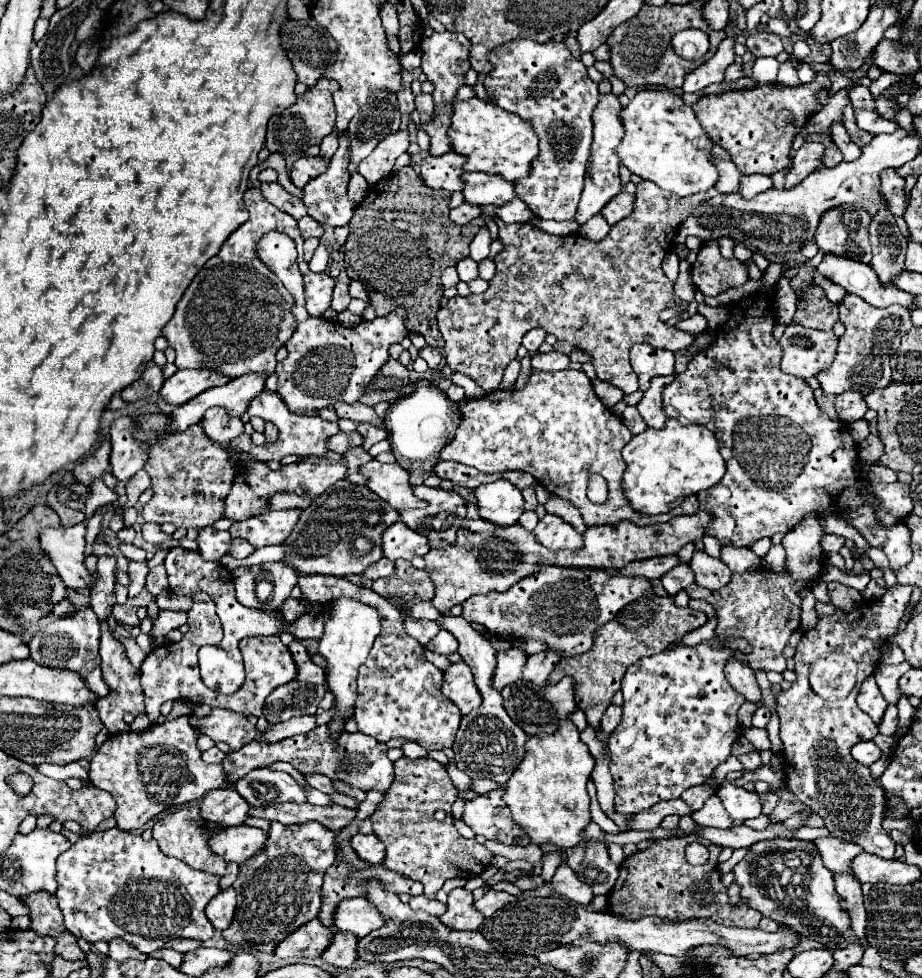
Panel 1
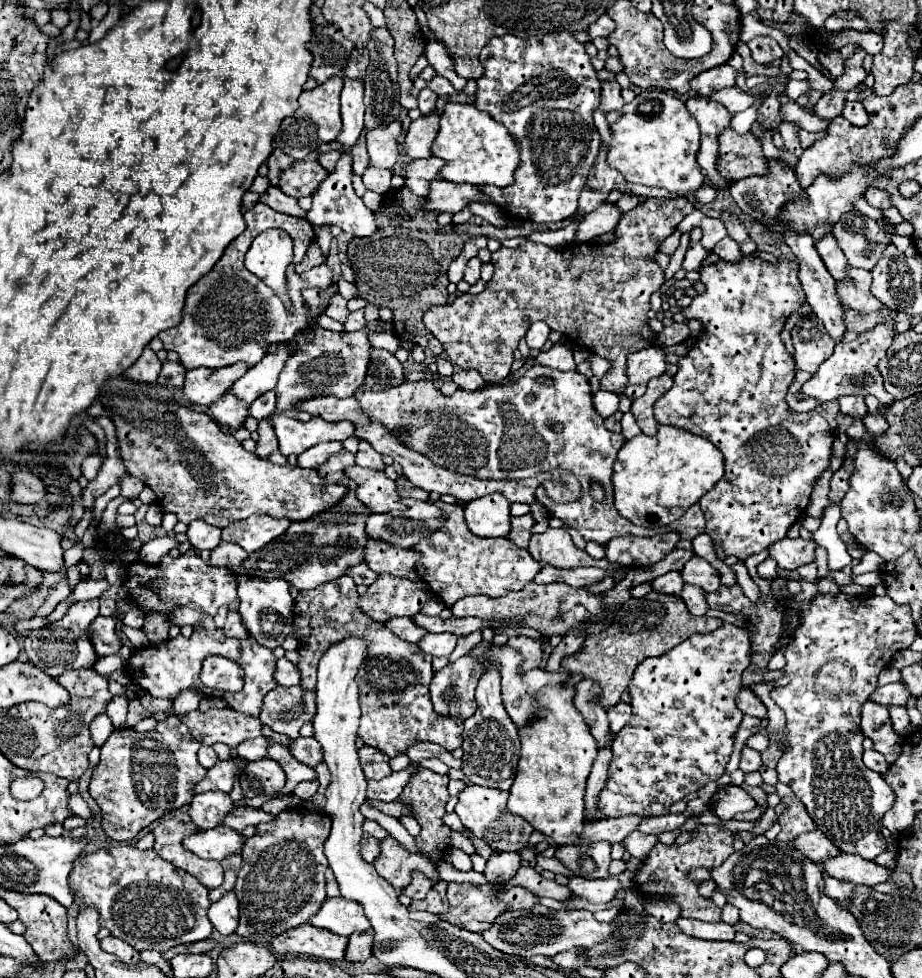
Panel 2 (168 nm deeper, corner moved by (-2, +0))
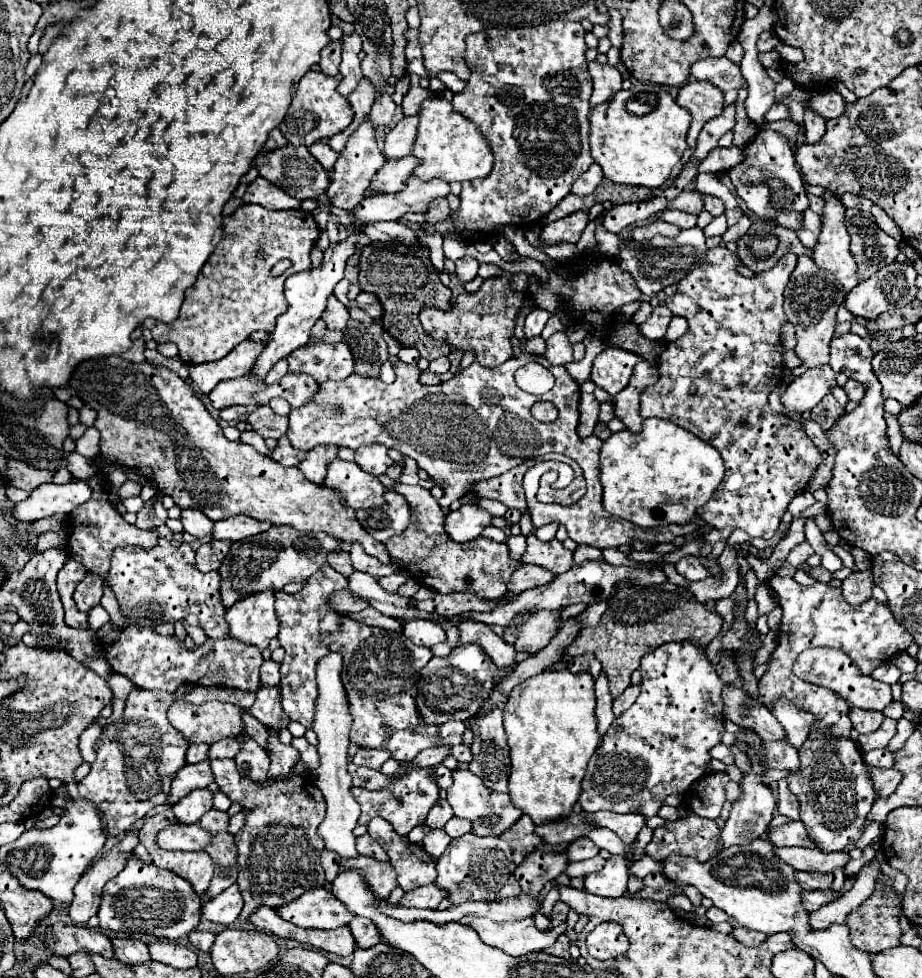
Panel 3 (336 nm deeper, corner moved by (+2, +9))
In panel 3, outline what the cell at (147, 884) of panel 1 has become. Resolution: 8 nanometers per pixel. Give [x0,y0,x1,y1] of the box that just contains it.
[98,856,200,940]

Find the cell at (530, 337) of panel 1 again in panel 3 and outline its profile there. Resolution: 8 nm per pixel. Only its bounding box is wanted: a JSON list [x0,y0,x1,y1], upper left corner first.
[524,308,552,338]

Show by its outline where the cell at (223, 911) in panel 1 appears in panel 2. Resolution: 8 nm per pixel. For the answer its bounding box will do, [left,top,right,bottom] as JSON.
[208,891,238,935]

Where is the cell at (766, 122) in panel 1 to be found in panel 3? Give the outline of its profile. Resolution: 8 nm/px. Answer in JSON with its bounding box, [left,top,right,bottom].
[700,146,744,174]

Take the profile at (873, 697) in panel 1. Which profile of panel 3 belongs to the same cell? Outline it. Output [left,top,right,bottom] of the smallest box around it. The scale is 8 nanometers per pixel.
[850,708,884,734]

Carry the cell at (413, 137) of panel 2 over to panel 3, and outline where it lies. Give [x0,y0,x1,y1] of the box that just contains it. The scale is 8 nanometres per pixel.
[384,116,418,158]

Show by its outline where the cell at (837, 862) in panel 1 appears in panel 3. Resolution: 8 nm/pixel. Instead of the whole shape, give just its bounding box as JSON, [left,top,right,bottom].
[768,820,814,848]

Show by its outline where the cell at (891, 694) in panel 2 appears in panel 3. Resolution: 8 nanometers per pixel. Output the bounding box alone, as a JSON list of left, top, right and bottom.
[794,648,892,710]

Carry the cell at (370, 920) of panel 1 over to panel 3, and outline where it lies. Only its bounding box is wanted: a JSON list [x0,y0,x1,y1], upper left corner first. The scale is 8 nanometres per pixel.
[278,888,354,930]

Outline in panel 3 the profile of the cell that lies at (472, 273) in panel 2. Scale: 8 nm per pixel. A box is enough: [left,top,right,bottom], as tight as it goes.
[456,256,478,282]

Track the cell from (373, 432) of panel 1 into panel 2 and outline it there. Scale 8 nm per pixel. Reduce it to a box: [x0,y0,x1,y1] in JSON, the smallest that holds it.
[356,439,384,469]

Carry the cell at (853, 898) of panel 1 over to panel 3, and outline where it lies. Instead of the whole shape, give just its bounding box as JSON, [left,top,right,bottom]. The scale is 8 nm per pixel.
[794,872,834,890]

